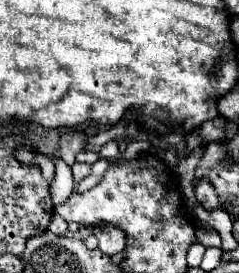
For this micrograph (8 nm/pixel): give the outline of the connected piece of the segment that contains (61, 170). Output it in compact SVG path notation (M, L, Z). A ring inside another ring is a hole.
M53 158L55 164L55 176L50 186L51 200L54 210L58 205L62 205L72 194L74 180L71 167L62 159Z

